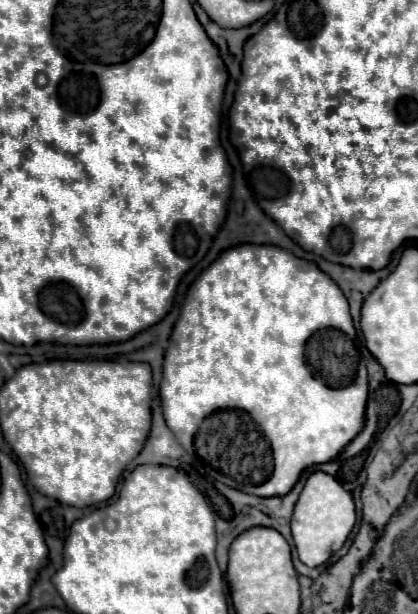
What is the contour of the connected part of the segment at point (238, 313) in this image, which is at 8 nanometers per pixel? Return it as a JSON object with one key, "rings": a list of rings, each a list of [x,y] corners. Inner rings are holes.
{"rings":[[[260,244],[230,246],[222,250],[220,256],[190,286],[180,316],[172,328],[170,346],[164,354],[164,378],[160,384],[164,420],[168,428],[176,434],[182,448],[188,454],[196,454],[202,458],[202,462],[210,470],[208,474],[214,480],[254,496],[284,496],[292,490],[304,468],[334,460],[364,426],[368,376],[364,358],[356,352],[354,342],[356,342],[356,330],[350,318],[348,302],[342,290],[336,286],[336,282],[330,276],[326,276],[316,264],[306,260],[302,262],[300,258],[278,246],[260,246]]]}

